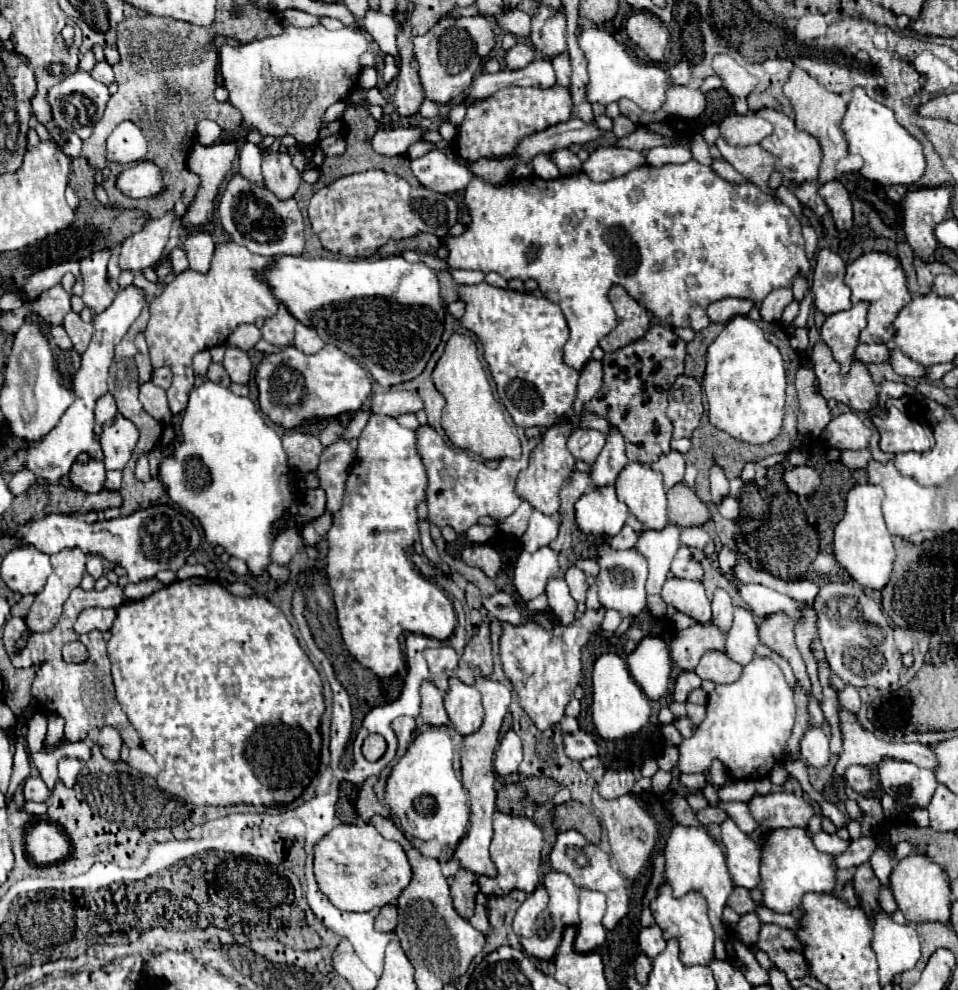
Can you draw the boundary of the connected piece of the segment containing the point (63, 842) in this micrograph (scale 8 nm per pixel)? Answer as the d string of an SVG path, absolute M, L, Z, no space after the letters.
M37 821L27 829L25 847L27 847L27 855L37 865L63 861L71 851L71 843L67 835L61 831L59 825L49 821Z

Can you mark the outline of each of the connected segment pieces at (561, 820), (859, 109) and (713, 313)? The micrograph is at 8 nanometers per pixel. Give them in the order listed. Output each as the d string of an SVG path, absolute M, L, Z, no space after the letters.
M567 801L563 805L557 805L555 819L559 823L559 831L577 829L581 835L585 835L585 839L589 839L589 843L595 843L595 845L599 843L601 825L597 817L583 803Z
M855 87L851 93L853 97L847 103L847 113L841 119L841 129L849 143L849 153L859 153L865 161L861 175L881 185L917 183L925 171L921 143L897 123L895 113L889 107L873 101L861 87Z
M721 299L707 307L707 315L713 323L727 323L735 315L747 315L747 311L753 307L749 299Z

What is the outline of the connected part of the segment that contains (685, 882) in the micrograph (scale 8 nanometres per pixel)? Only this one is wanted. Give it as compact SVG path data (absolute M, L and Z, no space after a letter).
M675 825L671 835L669 835L669 839L667 839L667 845L665 845L665 859L667 859L667 863L665 863L667 881L669 881L669 885L673 889L673 895L681 897L681 895L685 895L689 891L699 891L707 899L709 919L711 919L711 925L713 925L717 937L723 939L723 943L727 947L727 953L735 957L735 949L729 943L731 931L721 921L721 913L723 913L725 901L727 901L727 897L733 891L733 881L729 877L729 871L727 871L721 847L703 829Z

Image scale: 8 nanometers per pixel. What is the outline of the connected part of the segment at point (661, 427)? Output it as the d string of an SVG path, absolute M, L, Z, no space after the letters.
M655 325L641 339L637 339L613 353L605 353L605 357L603 357L603 373L605 373L603 387L595 399L585 403L585 409L605 417L611 425L615 425L623 433L629 461L639 461L639 463L651 465L661 455L671 451L669 441L671 441L673 425L671 425L669 417L665 415L667 393L669 393L673 381L683 373L683 361L685 361L685 341L681 341L669 325Z

